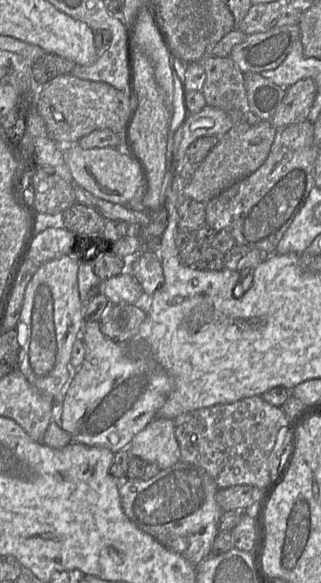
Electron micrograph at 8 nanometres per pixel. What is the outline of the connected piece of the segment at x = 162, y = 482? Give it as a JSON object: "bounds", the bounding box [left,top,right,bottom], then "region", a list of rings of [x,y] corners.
{"bounds":[119,461,223,567],"region":[[[179,461],[161,469],[148,480],[136,478],[119,482],[123,511],[140,530],[183,556],[195,567],[211,555],[223,510],[216,501],[219,488],[204,469]]]}

